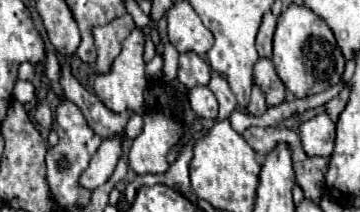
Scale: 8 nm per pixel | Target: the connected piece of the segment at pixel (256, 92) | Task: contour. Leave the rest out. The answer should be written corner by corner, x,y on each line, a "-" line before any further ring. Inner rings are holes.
253,85
253,93
251,93
251,101
247,105
247,113
249,115
261,115
265,109
267,109
267,103
265,103
263,93
257,85

